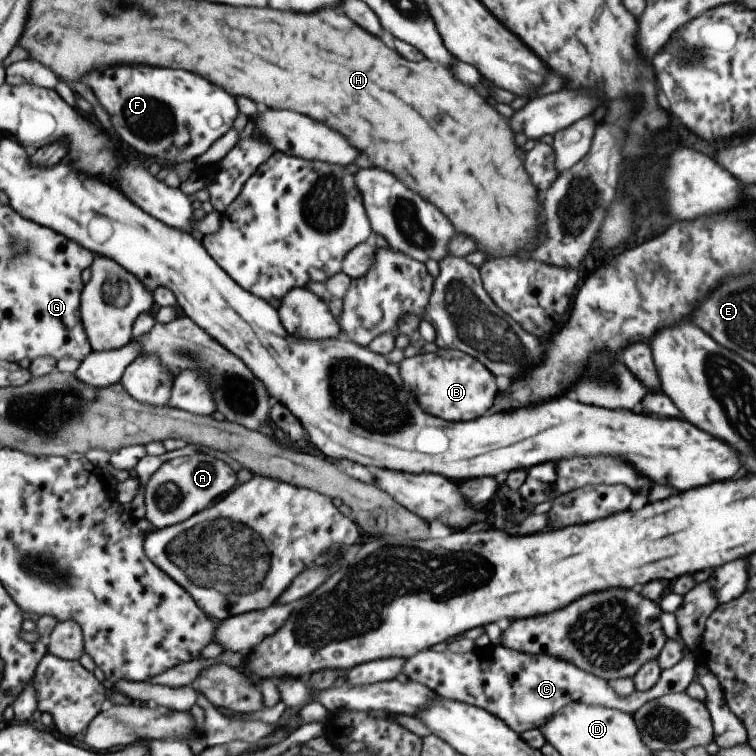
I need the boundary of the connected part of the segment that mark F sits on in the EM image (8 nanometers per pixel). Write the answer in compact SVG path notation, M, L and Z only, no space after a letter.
M117 66L117 68L105 68L101 72L91 72L85 76L85 80L89 88L93 90L97 102L107 112L109 122L121 142L125 142L129 148L134 148L136 152L147 158L163 160L173 166L189 160L193 161L203 154L217 138L223 136L231 128L238 113L235 100L227 92L183 70Z

